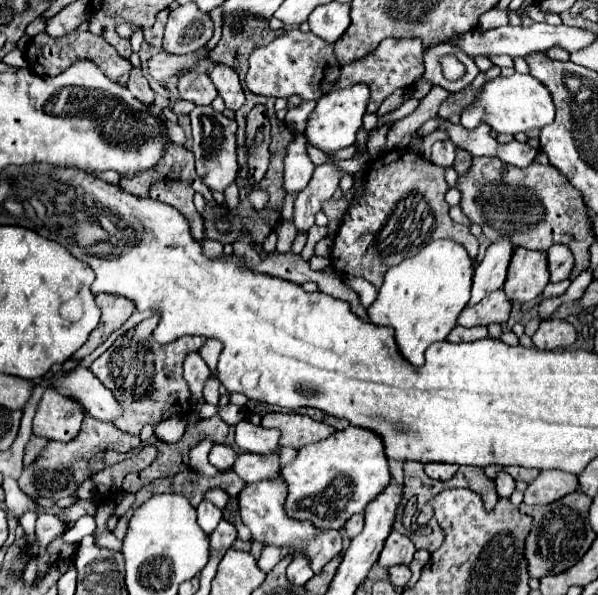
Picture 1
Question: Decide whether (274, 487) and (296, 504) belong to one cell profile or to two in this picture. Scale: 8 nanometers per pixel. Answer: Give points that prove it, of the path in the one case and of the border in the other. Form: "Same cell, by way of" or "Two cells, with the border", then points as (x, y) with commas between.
Two cells, with the border (281, 473), (288, 486), (286, 511), (289, 513), (289, 516), (299, 520), (311, 521), (313, 524), (316, 524), (317, 529), (335, 529), (339, 531)

